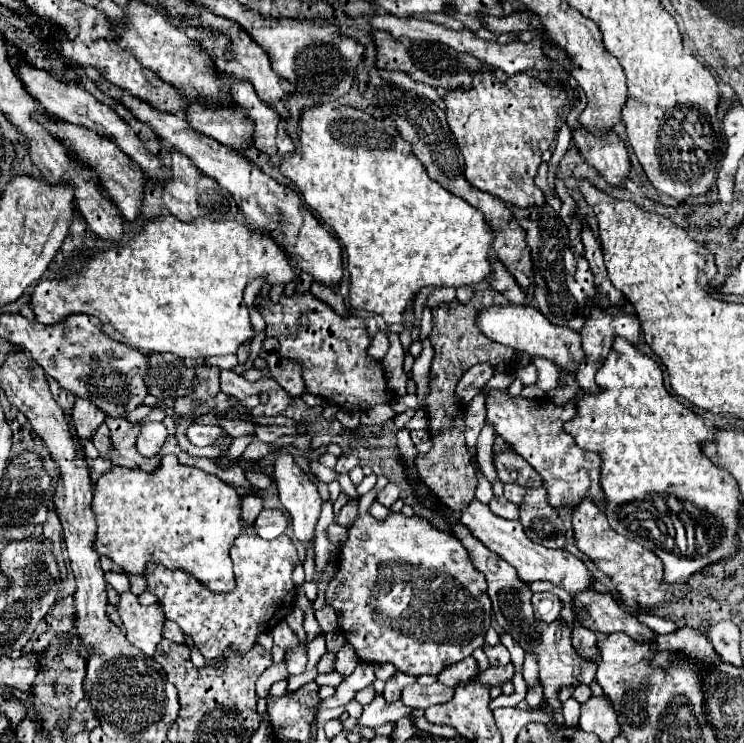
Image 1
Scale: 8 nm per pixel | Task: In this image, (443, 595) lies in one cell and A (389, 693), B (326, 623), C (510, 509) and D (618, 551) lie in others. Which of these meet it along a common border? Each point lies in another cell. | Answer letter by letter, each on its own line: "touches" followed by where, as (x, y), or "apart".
A: touches (407, 672)
B: touches (331, 605)
C: apart
D: apart

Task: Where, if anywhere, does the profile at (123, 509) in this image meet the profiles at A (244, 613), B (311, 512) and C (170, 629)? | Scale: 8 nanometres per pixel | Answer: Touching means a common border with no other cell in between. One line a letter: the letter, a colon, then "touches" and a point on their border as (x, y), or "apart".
A: touches (197, 579)
B: apart
C: apart

